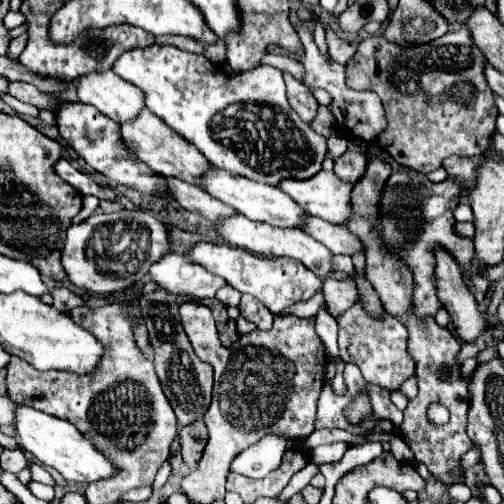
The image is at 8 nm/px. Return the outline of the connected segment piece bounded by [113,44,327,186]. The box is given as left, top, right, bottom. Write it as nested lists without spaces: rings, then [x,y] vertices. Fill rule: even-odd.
[[[153,44],[123,54],[119,62],[115,62],[113,72],[141,88],[145,92],[147,108],[155,116],[159,116],[169,128],[173,128],[179,136],[183,136],[195,148],[199,148],[205,154],[205,158],[217,168],[271,186],[277,186],[285,178],[307,180],[321,172],[327,154],[327,138],[313,132],[311,126],[303,122],[295,114],[295,110],[291,110],[285,98],[283,74],[273,66],[257,66],[235,78],[229,78],[219,64],[209,62],[205,56],[197,56],[175,46]]]

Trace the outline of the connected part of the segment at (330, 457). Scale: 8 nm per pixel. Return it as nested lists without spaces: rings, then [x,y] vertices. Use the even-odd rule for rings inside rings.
[[[335,442],[335,444],[317,446],[317,448],[311,452],[311,462],[315,462],[315,464],[339,462],[349,448],[351,448],[351,444],[347,444],[347,442]]]

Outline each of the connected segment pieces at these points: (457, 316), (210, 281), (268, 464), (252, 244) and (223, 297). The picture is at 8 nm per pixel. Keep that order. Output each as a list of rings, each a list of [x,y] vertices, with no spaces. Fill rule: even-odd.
[[[439,246],[435,248],[435,286],[437,298],[449,312],[457,336],[463,342],[473,342],[487,328],[485,314],[479,312],[471,290],[463,282],[461,266]]]
[[[167,252],[159,262],[155,262],[155,266],[149,270],[149,276],[159,284],[159,288],[197,300],[213,298],[215,292],[227,284],[223,278],[207,272],[189,256],[177,252]]]
[[[267,434],[257,444],[237,454],[237,458],[231,462],[231,472],[243,474],[247,478],[265,478],[279,466],[281,456],[291,446],[293,446],[291,438]]]
[[[235,214],[227,218],[227,222],[219,222],[217,226],[223,240],[227,240],[231,246],[243,248],[255,256],[287,256],[293,260],[299,260],[305,264],[315,276],[327,278],[333,272],[333,254],[327,246],[311,238],[303,230],[275,230],[273,226],[263,226],[263,222],[249,222],[249,218],[243,218],[243,214]]]
[[[223,286],[219,292],[217,292],[217,300],[221,300],[221,304],[229,304],[229,306],[239,306],[239,300],[241,300],[241,294],[231,288],[231,286]]]

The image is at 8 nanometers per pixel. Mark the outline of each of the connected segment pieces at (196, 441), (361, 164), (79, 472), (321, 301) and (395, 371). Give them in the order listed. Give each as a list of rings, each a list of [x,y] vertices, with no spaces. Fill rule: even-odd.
[[[197,420],[181,430],[181,454],[183,462],[189,468],[195,468],[199,464],[205,446],[207,446],[207,428],[203,420]]]
[[[349,138],[349,152],[335,160],[335,174],[341,176],[341,180],[355,184],[362,178],[367,166],[367,158],[363,156],[361,150],[365,150],[365,144],[357,138]]]
[[[17,406],[17,420],[15,428],[19,434],[19,444],[23,450],[31,452],[41,464],[53,466],[67,482],[83,482],[91,484],[103,478],[111,478],[117,474],[117,466],[111,464],[73,424],[67,420],[59,420],[55,416],[41,414],[29,406]]]
[[[315,294],[315,298],[307,300],[307,302],[299,302],[295,306],[289,306],[285,308],[283,312],[279,312],[279,316],[285,316],[285,314],[293,314],[297,318],[311,318],[315,316],[321,308],[325,308],[325,298],[323,294]]]
[[[357,302],[351,310],[347,310],[339,320],[339,352],[345,362],[353,362],[361,368],[361,374],[365,382],[379,384],[387,390],[395,390],[413,376],[415,362],[411,362],[411,356],[407,354],[407,328],[387,314],[383,320],[371,318],[361,302]]]

